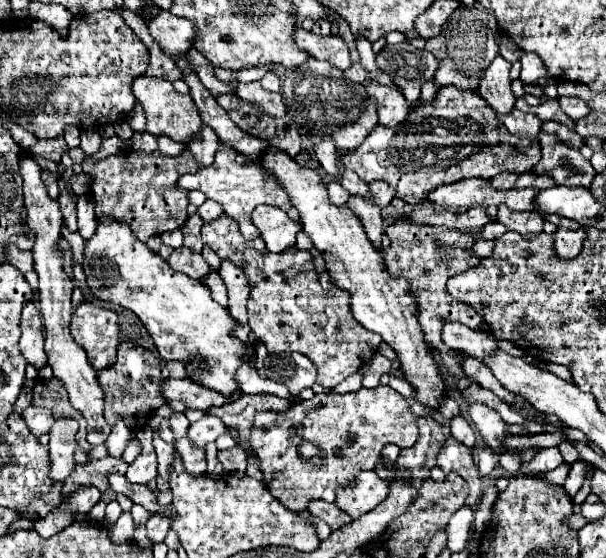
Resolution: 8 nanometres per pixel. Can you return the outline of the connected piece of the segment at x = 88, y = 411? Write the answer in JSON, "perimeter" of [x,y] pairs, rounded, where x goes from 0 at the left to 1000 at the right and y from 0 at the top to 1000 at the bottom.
{"perimeter":[[[35,276],[35,315],[38,315],[38,344],[41,344],[41,376],[45,376],[45,405],[61,419],[58,441],[54,441],[54,466],[58,466],[58,487],[64,491],[64,545],[68,563],[74,577],[74,634],[81,642],[81,656],[87,659],[87,674],[104,685],[114,720],[124,735],[134,738],[134,746],[144,753],[144,792],[147,796],[170,796],[183,774],[180,760],[170,749],[170,724],[173,710],[167,703],[167,692],[160,685],[160,667],[150,659],[140,627],[120,613],[114,599],[114,577],[120,563],[117,548],[117,523],[124,516],[120,498],[114,498],[104,487],[104,459],[94,448],[94,430],[101,427],[101,376],[94,358],[81,358],[81,348],[74,344],[74,330],[68,323],[68,301],[64,294],[48,283],[45,276]]]}

